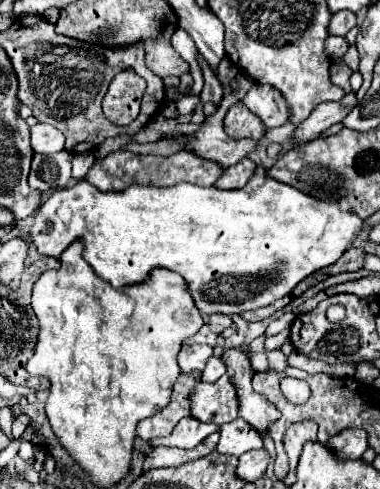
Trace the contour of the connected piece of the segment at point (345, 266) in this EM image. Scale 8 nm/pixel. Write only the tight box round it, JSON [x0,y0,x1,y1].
[321,246,363,278]

